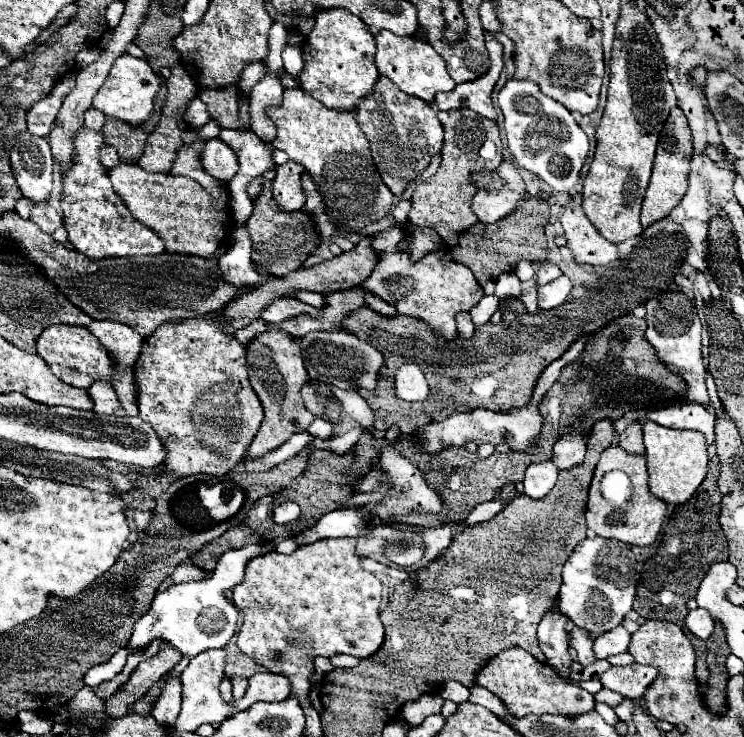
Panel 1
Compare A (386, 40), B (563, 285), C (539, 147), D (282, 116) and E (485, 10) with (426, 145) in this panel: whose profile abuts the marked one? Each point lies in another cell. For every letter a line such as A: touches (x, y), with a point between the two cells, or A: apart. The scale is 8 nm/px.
A: touches (405, 91)
B: apart
C: apart
D: touches (371, 155)
E: apart

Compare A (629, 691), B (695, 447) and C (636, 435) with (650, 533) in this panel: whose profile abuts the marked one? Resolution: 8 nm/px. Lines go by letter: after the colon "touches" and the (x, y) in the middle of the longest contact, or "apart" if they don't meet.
A: apart
B: touches (647, 482)
C: touches (628, 451)

